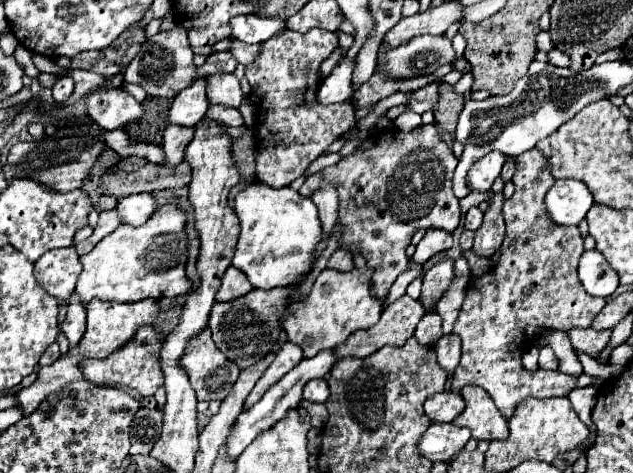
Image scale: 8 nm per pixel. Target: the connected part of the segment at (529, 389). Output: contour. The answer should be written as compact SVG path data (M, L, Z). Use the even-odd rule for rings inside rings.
M527 150L519 158L515 158L517 170L513 176L515 194L503 202L503 218L507 224L505 240L499 248L501 256L497 264L493 264L483 276L469 278L465 302L459 310L459 318L453 326L453 332L461 338L463 356L459 366L453 372L453 392L461 392L465 386L481 386L489 392L489 396L495 400L501 416L509 420L517 408L517 404L523 398L551 398L567 396L577 386L577 376L563 374L563 372L547 372L547 370L535 370L527 372L521 364L521 354L529 346L531 340L537 340L543 330L571 330L571 328L589 328L593 318L601 312L601 308L607 304L605 298L589 296L579 278L577 278L577 262L583 254L583 238L579 236L577 226L555 226L553 222L547 222L545 210L543 210L543 194L547 192L547 186L555 182L549 170L549 160L539 150Z

